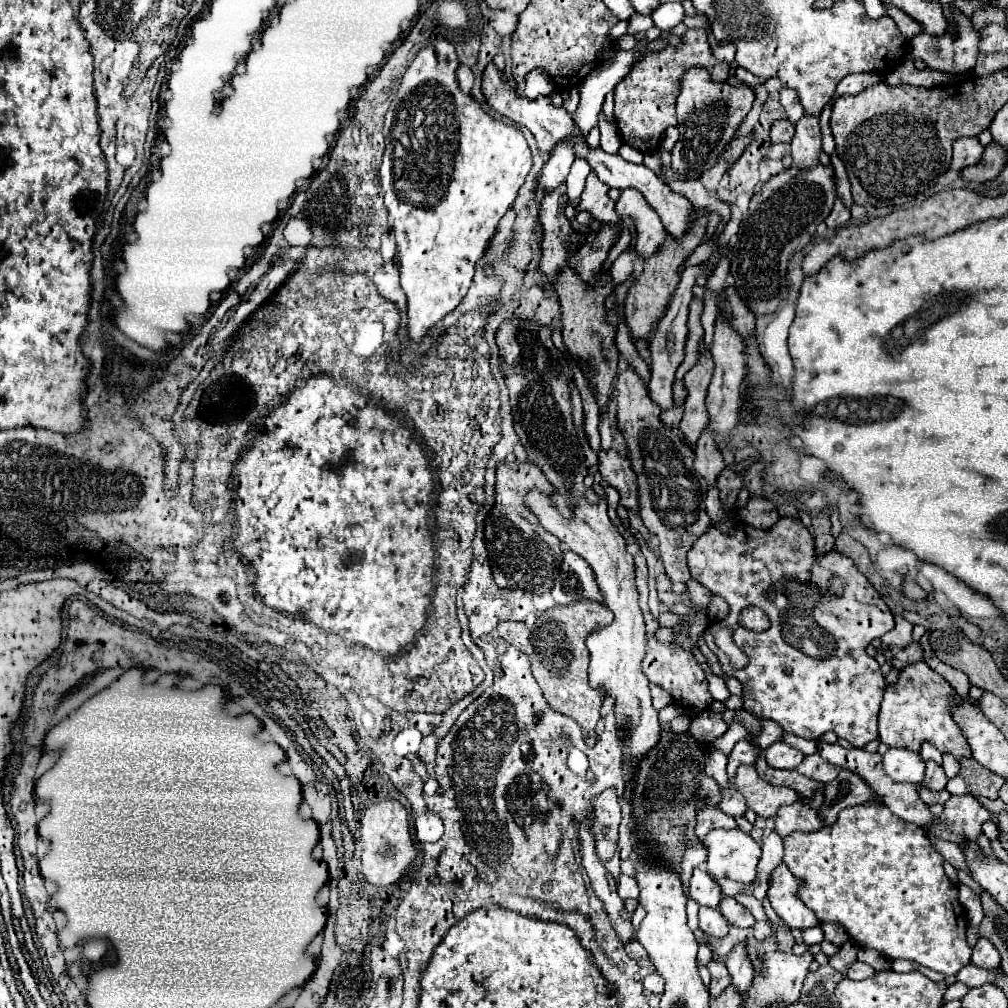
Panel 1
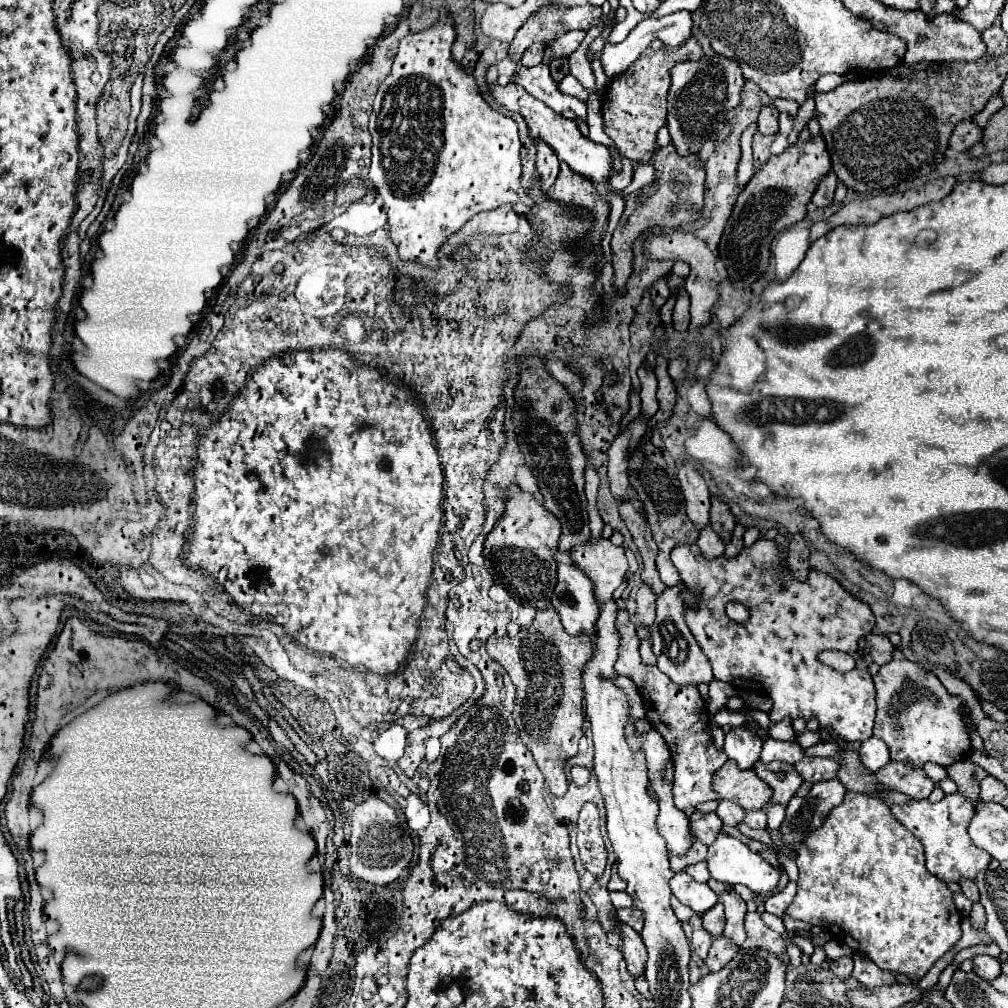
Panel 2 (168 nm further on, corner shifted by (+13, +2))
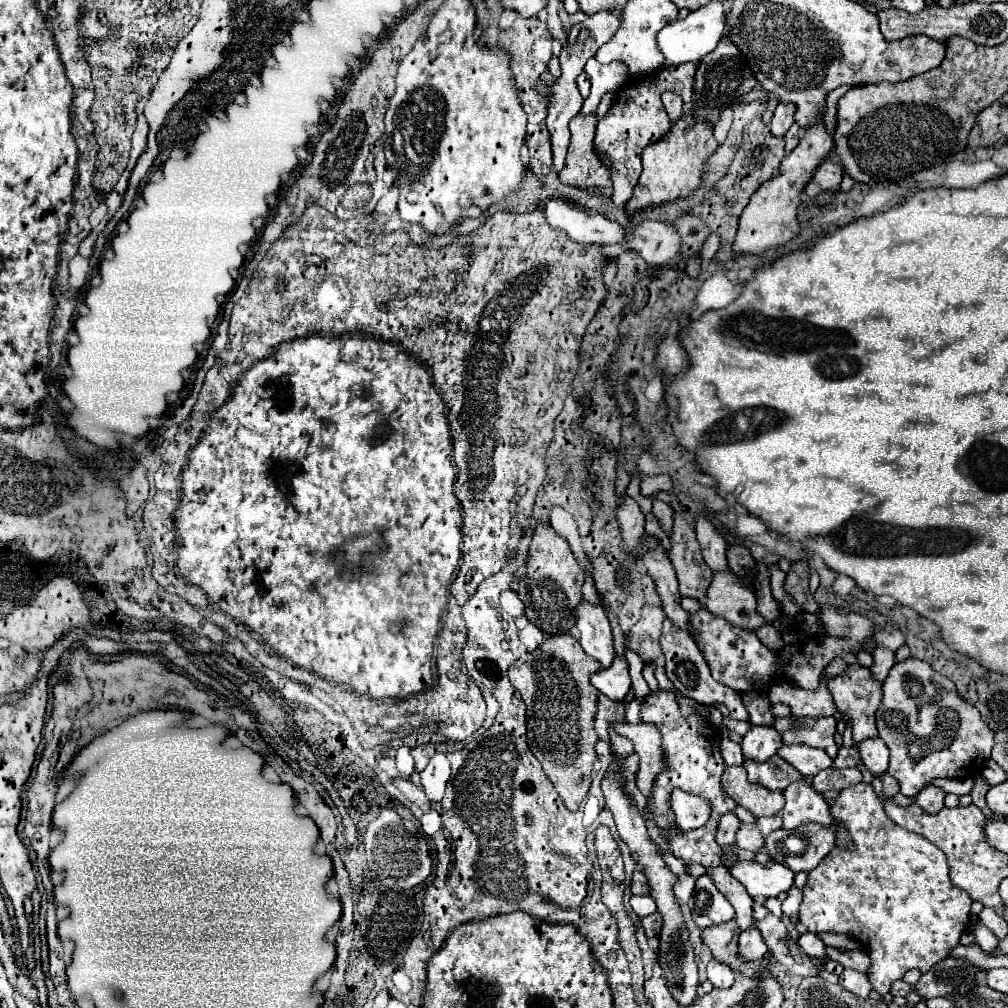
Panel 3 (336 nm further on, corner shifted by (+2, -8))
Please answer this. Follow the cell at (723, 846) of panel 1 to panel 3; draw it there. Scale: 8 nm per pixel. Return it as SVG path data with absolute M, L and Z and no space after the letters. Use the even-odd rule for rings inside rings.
M738 861L730 873L744 885L750 897L776 897L794 885L794 873L780 863Z

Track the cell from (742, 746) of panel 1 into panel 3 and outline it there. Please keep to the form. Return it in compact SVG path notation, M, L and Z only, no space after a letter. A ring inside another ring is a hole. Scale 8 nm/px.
M750 725L750 731L744 735L744 741L742 741L742 753L744 757L750 757L762 763L772 755L776 755L776 751L782 745L784 745L782 735L774 727Z

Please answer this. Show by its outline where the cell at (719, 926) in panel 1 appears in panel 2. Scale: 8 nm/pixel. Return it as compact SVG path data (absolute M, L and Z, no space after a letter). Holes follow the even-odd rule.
M703 927L695 929L693 935L691 935L691 947L693 947L693 951L695 951L701 959L705 959L705 957L707 957L707 951L709 951L709 947L711 947L711 935L709 935Z

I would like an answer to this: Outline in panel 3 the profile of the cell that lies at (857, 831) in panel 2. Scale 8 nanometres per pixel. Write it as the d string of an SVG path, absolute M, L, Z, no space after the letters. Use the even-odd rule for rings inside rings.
M858 783L858 785L852 785L852 787L842 789L842 791L840 791L840 797L838 797L836 803L832 805L832 813L840 819L840 823L848 825L848 829L852 831L852 839L854 839L854 843L856 843L856 851L844 851L844 853L842 853L842 851L836 851L836 849L834 849L832 853L828 853L828 855L822 859L822 863L820 863L816 869L812 869L812 871L808 873L808 881L806 881L804 889L802 889L804 901L802 901L802 905L800 905L800 921L808 927L810 933L824 933L824 931L828 931L828 933L847 934L856 941L860 941L860 944L865 949L868 949L867 953L870 955L870 961L872 961L870 969L866 971L868 981L870 981L870 985L872 985L874 991L886 995L886 993L890 991L892 983L898 981L898 979L902 979L908 969L918 967L918 969L924 973L924 971L928 971L932 965L936 965L940 959L948 957L950 949L958 945L960 933L964 933L964 931L968 929L968 925L970 925L970 905L972 905L972 899L970 899L968 893L964 893L960 887L954 887L954 885L950 883L946 855L944 855L934 843L930 843L926 837L922 837L922 835L918 835L918 833L912 833L912 831L908 831L908 829L896 825L896 823L886 815L884 803L882 803L882 799L874 793L872 785L868 785L868 783Z

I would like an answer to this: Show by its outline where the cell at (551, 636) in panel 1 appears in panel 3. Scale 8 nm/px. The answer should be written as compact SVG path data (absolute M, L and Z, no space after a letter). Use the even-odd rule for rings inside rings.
M560 633L546 639L536 651L528 653L508 671L512 685L526 703L528 747L554 783L568 811L578 811L592 783L592 767L596 761L594 745L598 741L594 731L598 689L592 687L588 675L600 669L600 663L588 657L572 635Z

